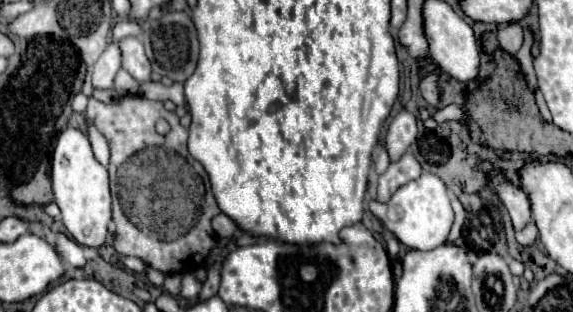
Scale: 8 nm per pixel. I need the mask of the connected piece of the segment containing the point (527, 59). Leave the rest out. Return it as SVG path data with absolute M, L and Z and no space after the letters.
M525 29L525 39L523 39L523 47L519 51L519 63L521 63L521 69L527 77L527 83L531 89L537 87L537 77L535 77L535 71L533 71L533 55L531 55L531 45L533 45L535 37L533 37L533 31L531 29Z

